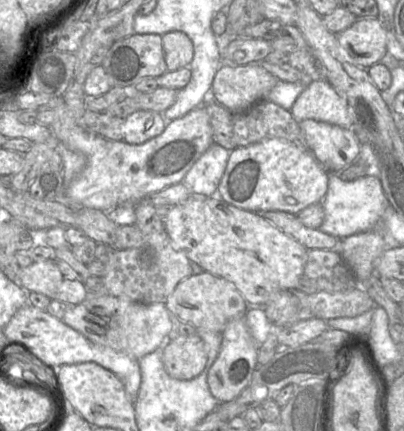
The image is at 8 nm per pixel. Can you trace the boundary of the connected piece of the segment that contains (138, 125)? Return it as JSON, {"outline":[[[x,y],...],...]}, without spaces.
{"outline":[[[138,110],[124,119],[123,141],[129,144],[143,144],[161,134],[171,120],[162,113]]]}

